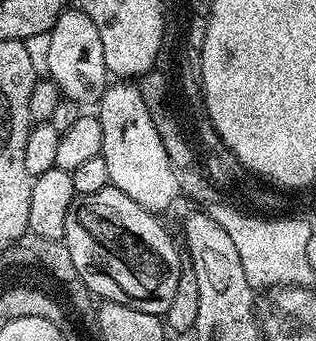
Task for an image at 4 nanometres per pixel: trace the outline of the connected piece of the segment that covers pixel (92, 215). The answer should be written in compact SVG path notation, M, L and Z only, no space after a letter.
M111 185L99 189L99 193L74 197L67 209L64 250L71 253L77 278L86 290L98 300L131 305L131 309L164 317L167 309L171 309L175 288L179 286L179 277L183 270L183 255L179 247L177 252L168 229L157 219L160 218L154 212L143 209L143 205L131 201L127 193Z

